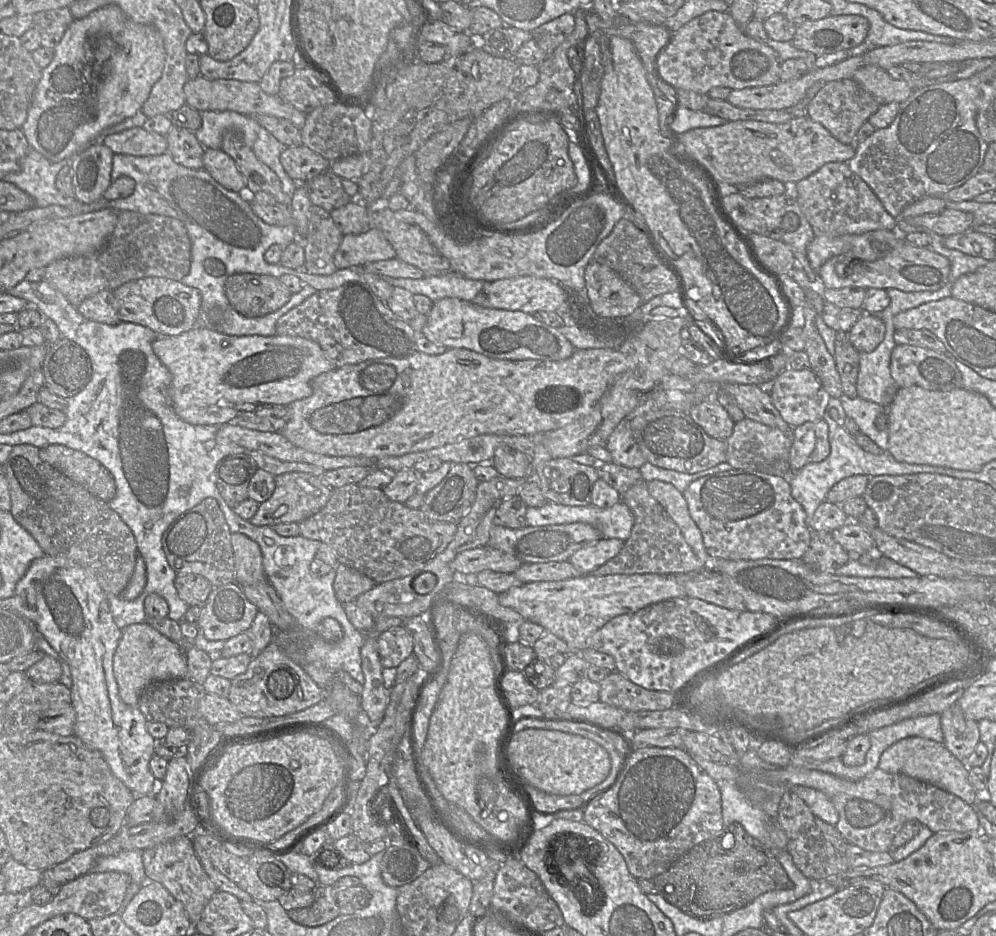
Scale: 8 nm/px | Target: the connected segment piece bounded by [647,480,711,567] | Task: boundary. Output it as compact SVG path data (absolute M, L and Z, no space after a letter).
M652 480L647 485L650 495L661 504L678 525L686 542L697 557L704 561L705 567L708 566L711 560L704 547L701 531L689 514L687 501L683 493L678 491L672 484L659 480Z

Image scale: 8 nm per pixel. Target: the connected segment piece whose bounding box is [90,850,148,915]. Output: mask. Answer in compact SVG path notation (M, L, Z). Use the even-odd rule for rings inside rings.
M123 850L117 855L99 858L90 872L121 872L128 876L129 886L118 911L121 915L133 897L148 881L144 871L143 850Z

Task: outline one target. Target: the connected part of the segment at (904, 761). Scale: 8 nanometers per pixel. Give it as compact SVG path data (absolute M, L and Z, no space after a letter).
M907 737L889 746L881 755L878 769L891 774L904 774L932 784L973 805L976 790L969 781L969 768L963 765L945 746L922 737Z

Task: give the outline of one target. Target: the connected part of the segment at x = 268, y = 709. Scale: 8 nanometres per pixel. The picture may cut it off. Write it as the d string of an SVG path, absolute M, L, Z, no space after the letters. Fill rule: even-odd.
M274 640L258 656L252 658L244 673L231 680L228 695L228 700L243 716L256 718L296 713L319 703L323 699L324 691Z

